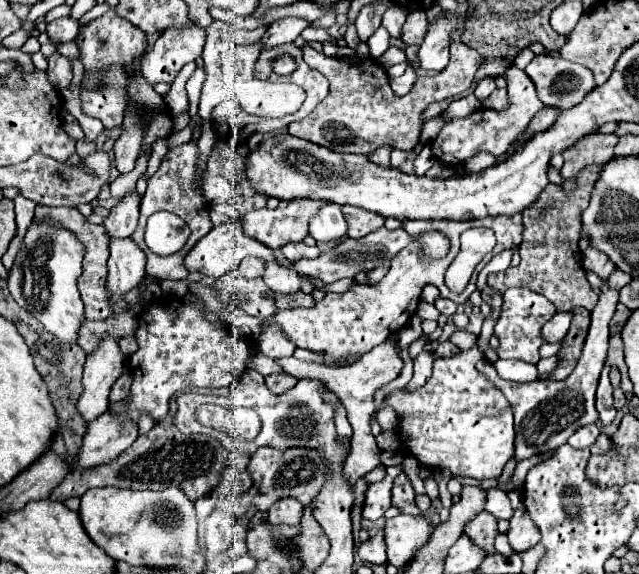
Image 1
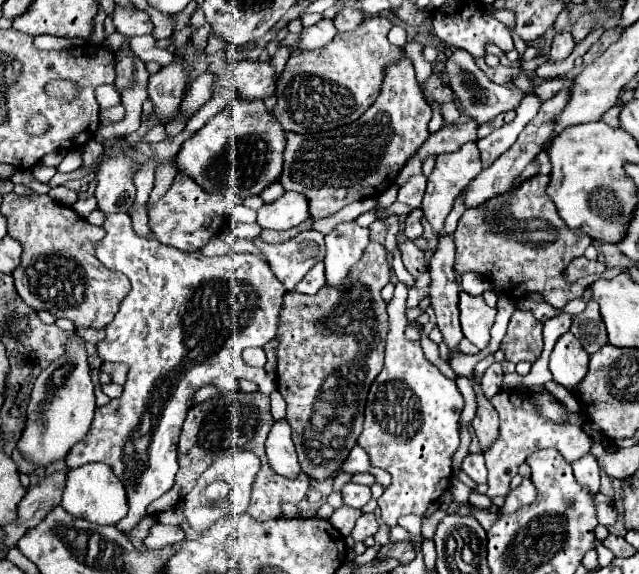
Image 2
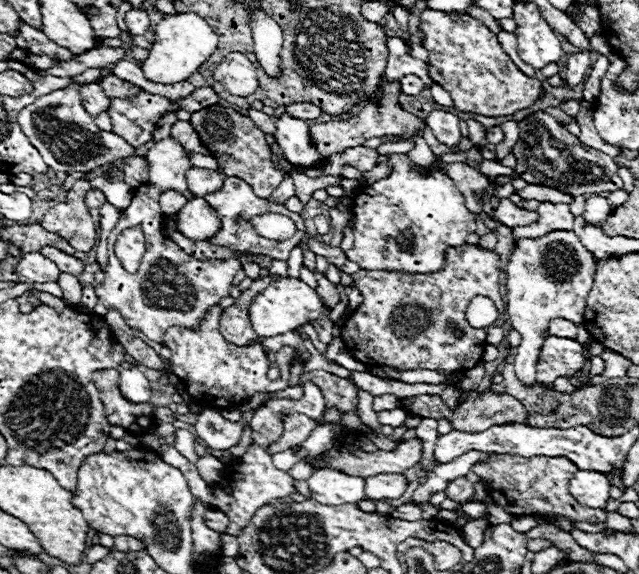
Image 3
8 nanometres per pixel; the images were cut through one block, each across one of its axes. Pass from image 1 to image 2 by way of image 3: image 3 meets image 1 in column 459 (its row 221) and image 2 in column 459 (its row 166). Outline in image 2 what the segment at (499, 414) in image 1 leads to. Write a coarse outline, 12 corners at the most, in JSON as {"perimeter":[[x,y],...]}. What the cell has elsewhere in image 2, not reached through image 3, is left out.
{"perimeter":[[390,314],[358,444],[392,476],[382,522],[448,490],[456,382]]}

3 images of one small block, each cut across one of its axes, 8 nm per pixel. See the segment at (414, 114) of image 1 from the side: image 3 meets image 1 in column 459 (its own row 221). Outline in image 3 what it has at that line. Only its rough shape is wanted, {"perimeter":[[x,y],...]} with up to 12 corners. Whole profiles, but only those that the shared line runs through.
{"perimeter":[[80,178],[66,202],[42,218],[82,252],[96,246],[96,224],[84,202],[90,180]]}

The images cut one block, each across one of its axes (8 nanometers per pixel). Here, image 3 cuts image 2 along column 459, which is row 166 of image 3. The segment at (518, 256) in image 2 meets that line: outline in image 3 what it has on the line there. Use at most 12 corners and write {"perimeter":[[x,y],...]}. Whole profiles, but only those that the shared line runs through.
{"perimeter":[[216,106],[190,122],[224,174],[270,198],[288,178],[270,162],[266,134]]}

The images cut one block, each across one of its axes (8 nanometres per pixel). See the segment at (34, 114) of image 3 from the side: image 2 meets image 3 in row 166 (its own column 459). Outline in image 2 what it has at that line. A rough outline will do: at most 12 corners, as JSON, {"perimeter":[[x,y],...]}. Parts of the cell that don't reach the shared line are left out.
{"perimeter":[[466,50],[446,62],[450,88],[478,124],[516,110],[524,92],[494,84]]}

